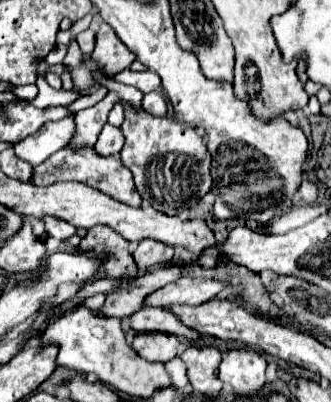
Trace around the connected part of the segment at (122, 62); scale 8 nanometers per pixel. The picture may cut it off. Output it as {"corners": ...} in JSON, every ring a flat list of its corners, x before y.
{"corners":[[101,23,97,31,97,43,93,51,93,61,105,69,107,75,115,75,123,69,127,69,135,61,135,53,129,51,121,39,115,35,115,31,107,25]]}

